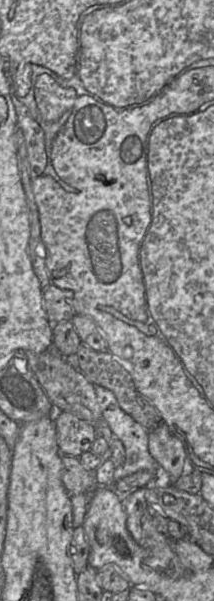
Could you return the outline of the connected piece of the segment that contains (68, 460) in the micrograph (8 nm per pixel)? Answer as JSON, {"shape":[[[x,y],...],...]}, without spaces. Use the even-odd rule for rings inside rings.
{"shape":[[[62,456],[62,482],[70,496],[95,491],[94,471],[82,466],[77,457]]]}

